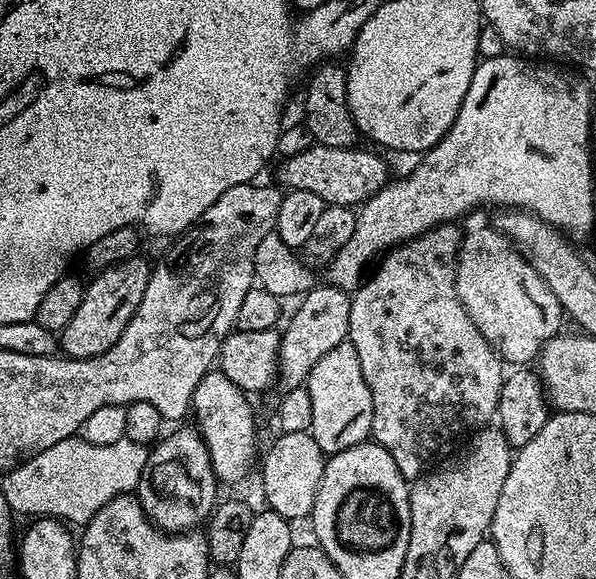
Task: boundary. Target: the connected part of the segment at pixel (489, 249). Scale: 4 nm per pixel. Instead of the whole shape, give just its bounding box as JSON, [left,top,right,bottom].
[453,224,563,367]

